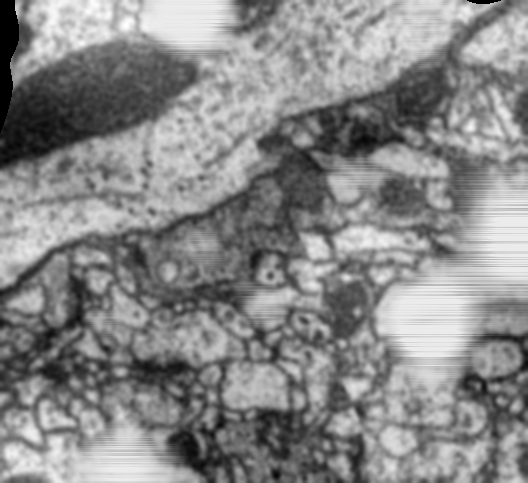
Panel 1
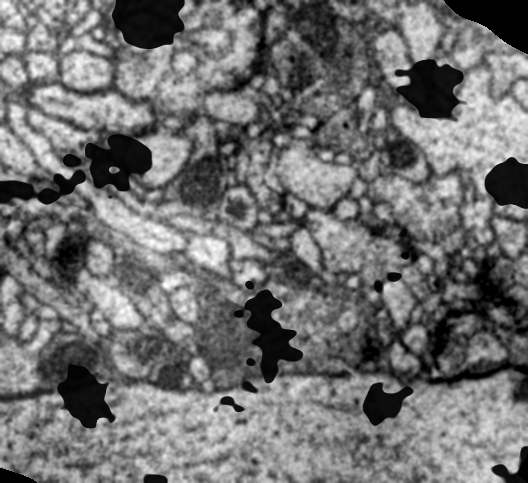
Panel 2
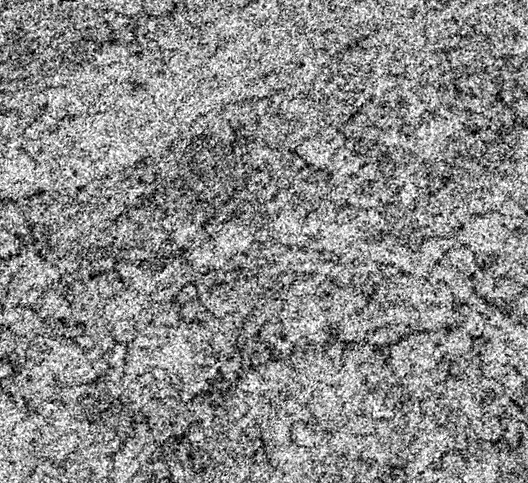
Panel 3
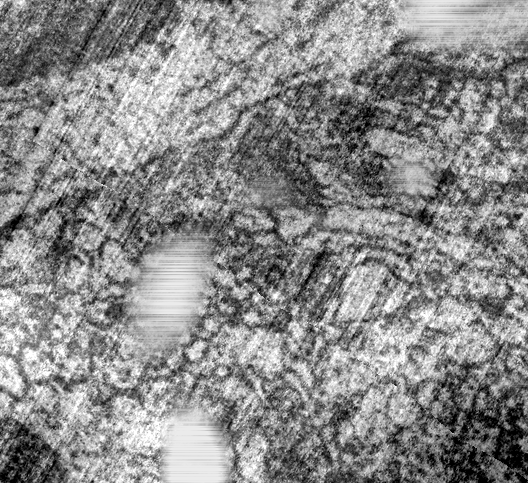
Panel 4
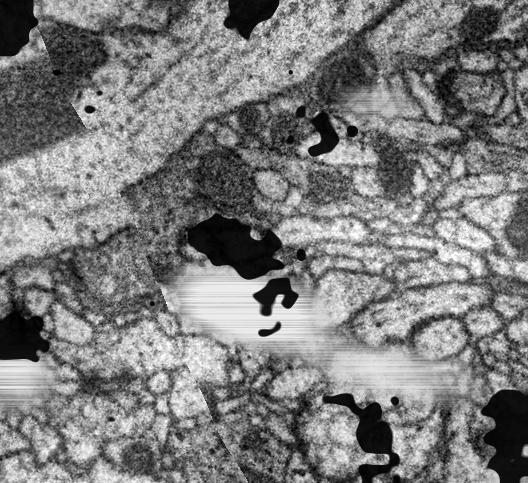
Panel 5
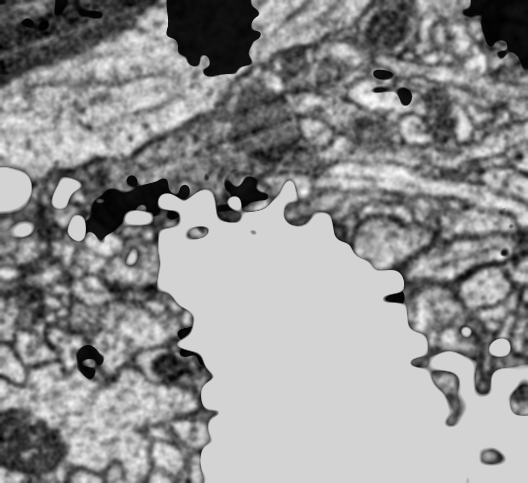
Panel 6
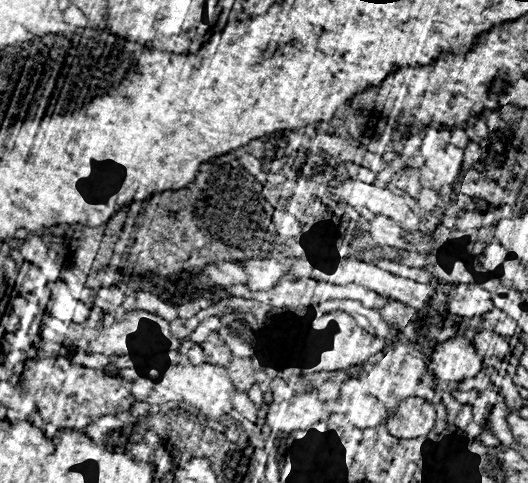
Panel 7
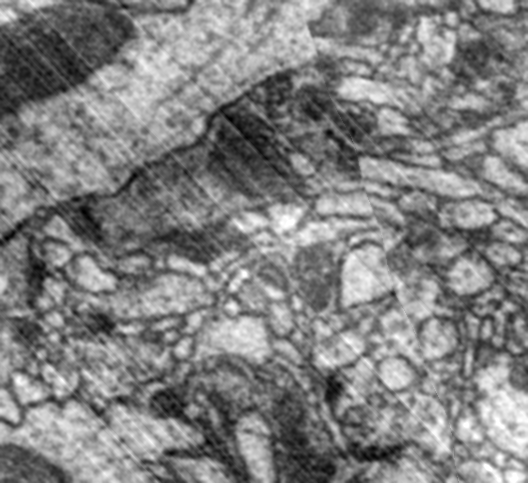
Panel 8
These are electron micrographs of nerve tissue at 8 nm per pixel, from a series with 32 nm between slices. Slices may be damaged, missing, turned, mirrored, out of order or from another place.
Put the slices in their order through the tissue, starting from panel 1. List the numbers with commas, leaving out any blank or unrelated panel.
1, 5, 2, 6, 3, 4, 8, 7

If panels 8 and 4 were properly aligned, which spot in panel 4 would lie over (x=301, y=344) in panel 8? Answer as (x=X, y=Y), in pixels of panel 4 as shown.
(x=314, y=366)

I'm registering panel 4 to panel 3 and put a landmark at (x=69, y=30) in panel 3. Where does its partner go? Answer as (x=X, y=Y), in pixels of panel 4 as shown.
(x=136, y=9)

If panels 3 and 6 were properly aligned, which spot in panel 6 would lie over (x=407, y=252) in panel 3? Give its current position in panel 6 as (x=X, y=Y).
(x=468, y=186)

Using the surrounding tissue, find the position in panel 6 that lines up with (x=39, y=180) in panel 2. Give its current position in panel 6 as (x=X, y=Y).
(x=471, y=169)

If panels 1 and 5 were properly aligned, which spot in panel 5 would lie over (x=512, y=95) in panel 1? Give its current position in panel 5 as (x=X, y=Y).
(x=430, y=75)

